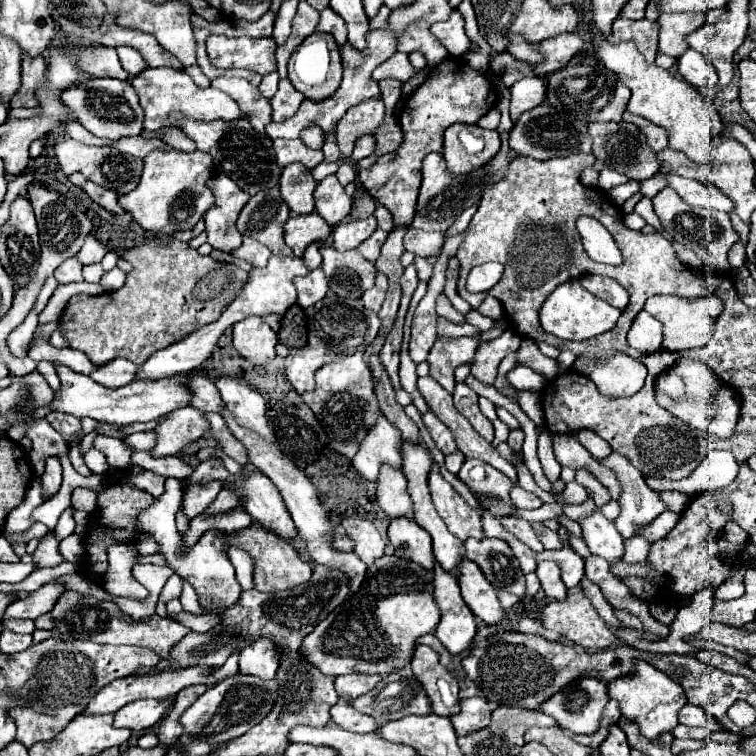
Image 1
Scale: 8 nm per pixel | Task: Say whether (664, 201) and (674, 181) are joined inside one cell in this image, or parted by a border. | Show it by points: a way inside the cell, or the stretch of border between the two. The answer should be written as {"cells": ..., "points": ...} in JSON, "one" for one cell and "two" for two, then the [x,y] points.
{"cells":"two","points":[[667,186],[674,189],[690,205],[723,211],[729,214]]}

